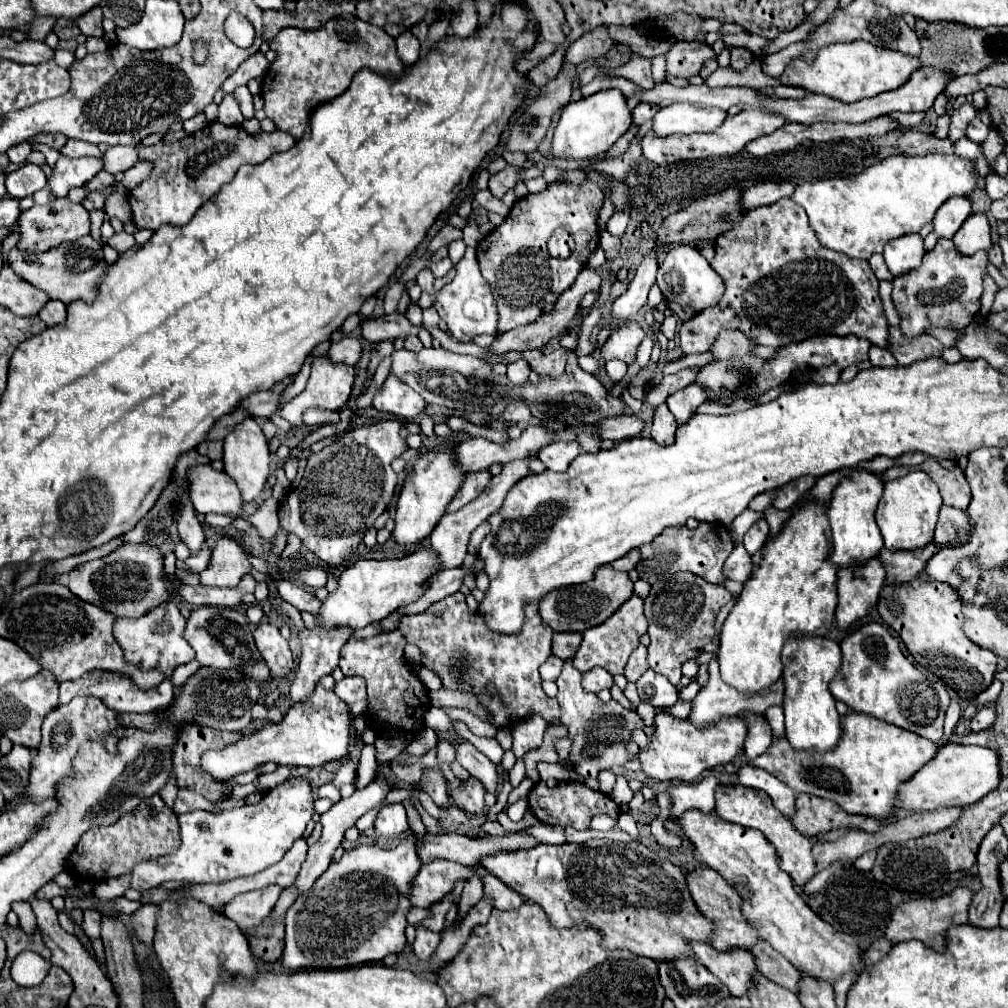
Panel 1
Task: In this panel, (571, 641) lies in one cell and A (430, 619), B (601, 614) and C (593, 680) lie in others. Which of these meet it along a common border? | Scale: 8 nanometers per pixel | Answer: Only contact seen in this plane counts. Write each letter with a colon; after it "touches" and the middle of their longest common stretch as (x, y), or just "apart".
A: touches (551, 643)
B: touches (567, 630)
C: apart

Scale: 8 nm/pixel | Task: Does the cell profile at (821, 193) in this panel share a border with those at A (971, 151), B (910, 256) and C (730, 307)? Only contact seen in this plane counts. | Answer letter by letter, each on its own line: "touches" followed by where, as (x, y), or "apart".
A: touches (966, 159)
B: touches (898, 237)
C: touches (818, 238)

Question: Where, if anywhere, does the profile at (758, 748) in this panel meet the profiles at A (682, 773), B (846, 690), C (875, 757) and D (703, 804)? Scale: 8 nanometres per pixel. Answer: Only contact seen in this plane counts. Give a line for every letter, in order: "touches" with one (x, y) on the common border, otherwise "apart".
A: touches (748, 732)
B: apart
C: touches (763, 751)
D: apart

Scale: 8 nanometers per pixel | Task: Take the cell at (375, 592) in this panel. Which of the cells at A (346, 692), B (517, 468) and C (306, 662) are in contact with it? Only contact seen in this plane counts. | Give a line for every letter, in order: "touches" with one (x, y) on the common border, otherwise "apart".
A: apart
B: touches (436, 556)
C: touches (335, 628)

